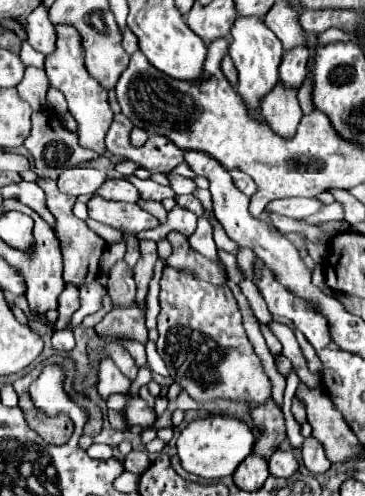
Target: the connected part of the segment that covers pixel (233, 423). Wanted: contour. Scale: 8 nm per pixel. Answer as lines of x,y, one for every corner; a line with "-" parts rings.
211,414
189,422
181,430
181,436
177,438
177,456
187,472
201,476
205,480
215,480
231,476
235,468
243,462
243,458
251,454
253,442
255,434
249,424
227,414

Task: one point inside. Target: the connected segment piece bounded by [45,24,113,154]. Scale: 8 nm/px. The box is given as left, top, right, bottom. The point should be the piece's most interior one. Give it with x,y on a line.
87,101

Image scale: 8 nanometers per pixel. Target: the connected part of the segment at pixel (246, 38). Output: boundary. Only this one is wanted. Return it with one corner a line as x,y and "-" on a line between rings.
249,16
249,18
237,18
237,22
231,28
231,44
229,44
229,56
235,64
237,70
237,94
243,98
247,112
253,120
267,124
265,116
261,114
259,106
261,106
261,98
265,94
269,94
273,90
273,86
279,82
279,64
283,58
283,46
279,42
279,38
265,26
265,22
257,16

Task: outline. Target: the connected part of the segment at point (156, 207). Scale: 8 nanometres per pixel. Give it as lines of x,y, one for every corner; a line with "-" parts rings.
139,200
137,204
139,204
143,210
147,210
149,214
157,216
161,222
165,222
165,220
167,220
167,210
163,208
163,204
161,204
161,202
155,202
155,200

